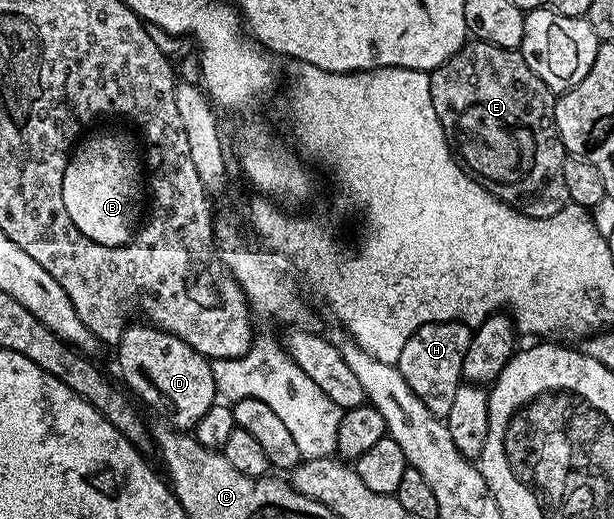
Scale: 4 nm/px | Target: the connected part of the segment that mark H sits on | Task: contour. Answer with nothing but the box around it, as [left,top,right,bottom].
[396,320,472,417]

